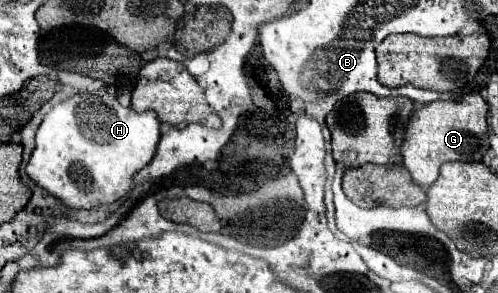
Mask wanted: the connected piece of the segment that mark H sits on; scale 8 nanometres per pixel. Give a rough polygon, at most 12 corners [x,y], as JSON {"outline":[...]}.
{"outline":[[108,93],[44,115],[26,173],[64,205],[130,191],[160,121]]}

